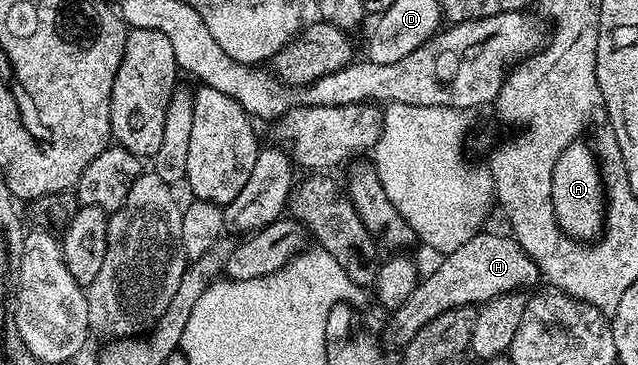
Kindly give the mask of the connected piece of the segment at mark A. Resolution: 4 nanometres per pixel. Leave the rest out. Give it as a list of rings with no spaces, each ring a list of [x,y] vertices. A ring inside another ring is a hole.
[[[584,142],[567,147],[553,166],[551,197],[555,203],[555,217],[561,230],[576,240],[590,242],[605,227],[605,177],[596,153]]]

